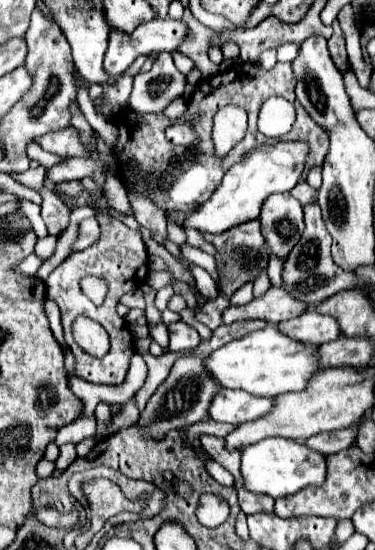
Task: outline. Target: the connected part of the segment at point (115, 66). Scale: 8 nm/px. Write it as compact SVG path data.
M153 19L141 23L131 35L113 31L107 49L107 73L121 75L139 55L151 51L175 51L189 37L189 27L175 19Z

